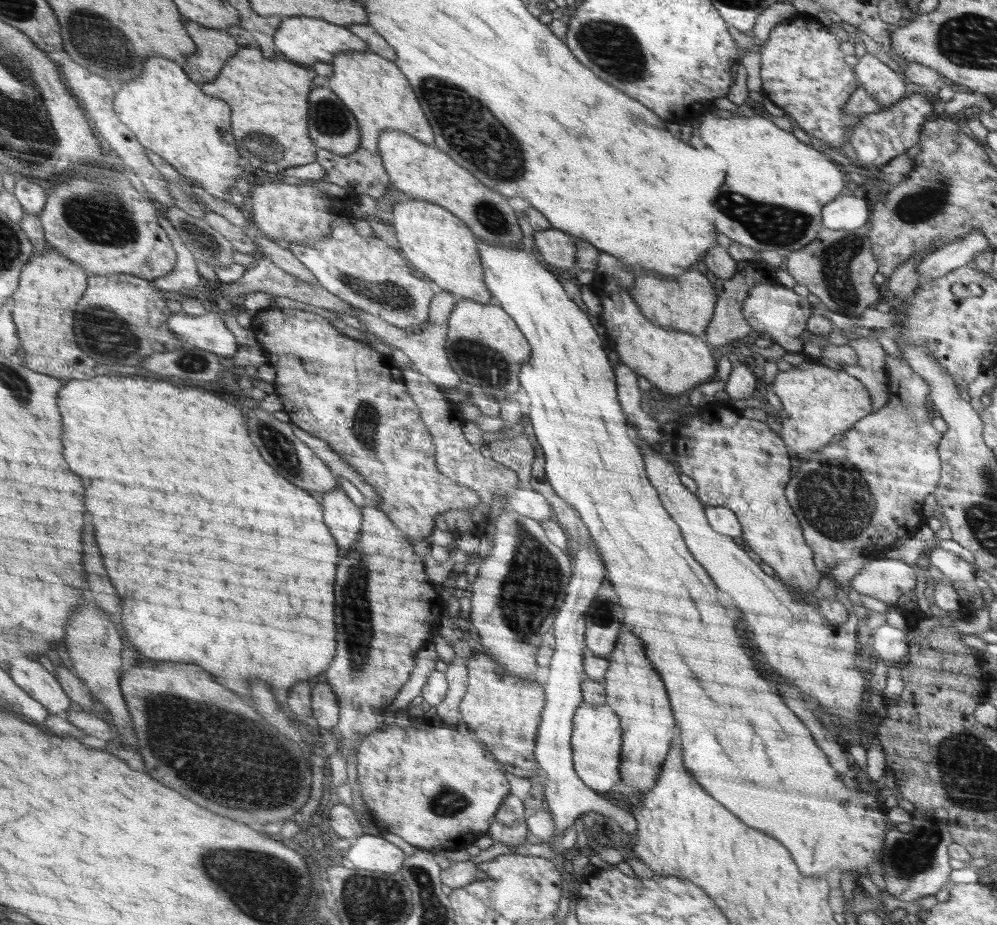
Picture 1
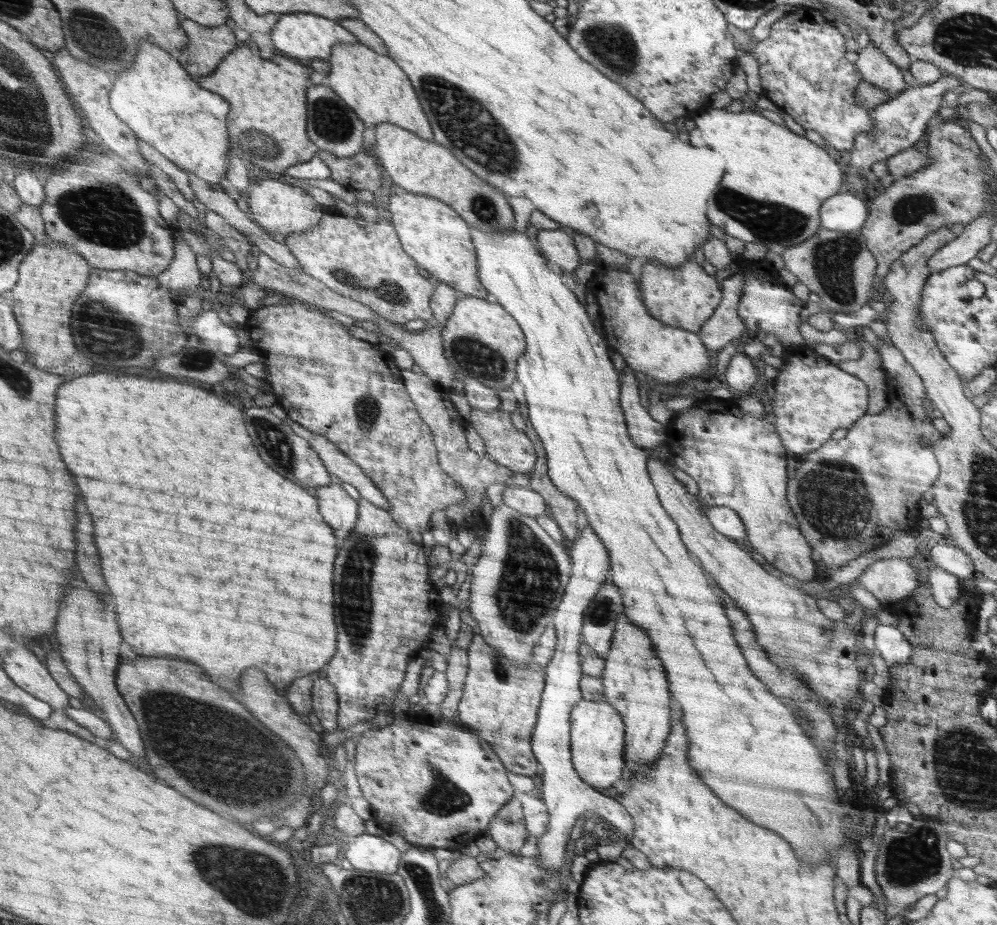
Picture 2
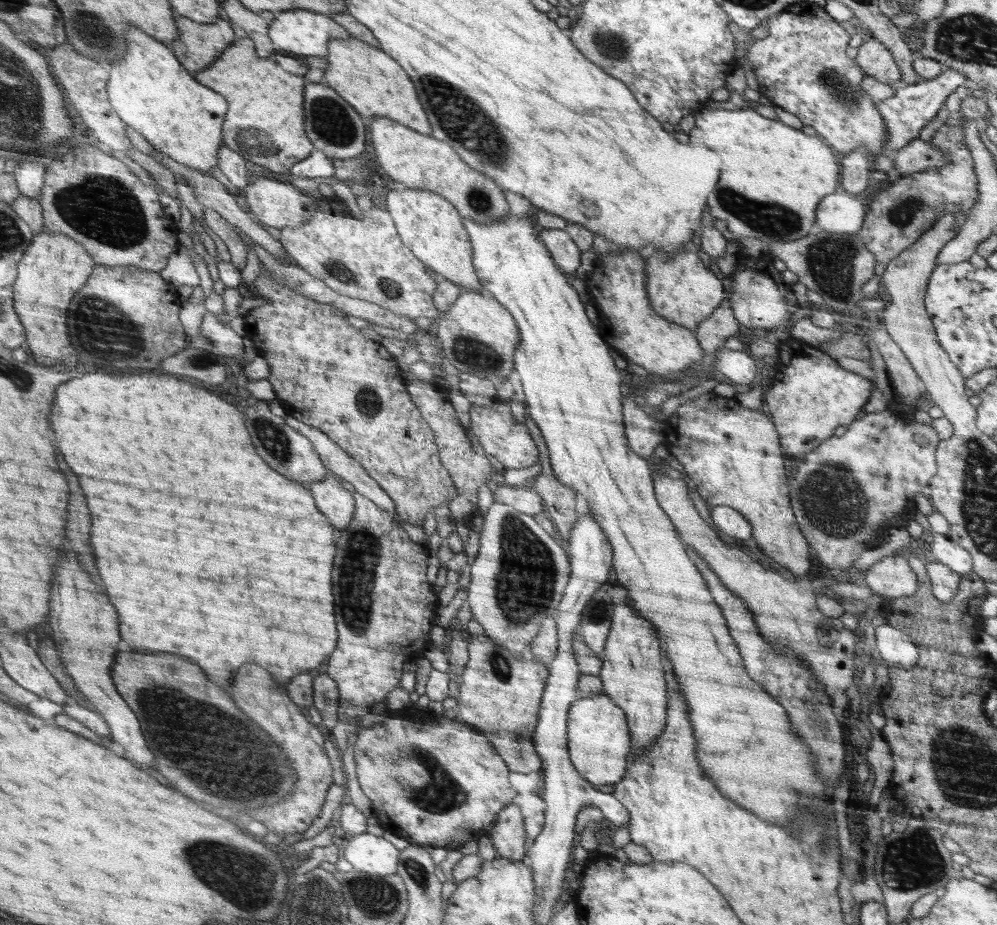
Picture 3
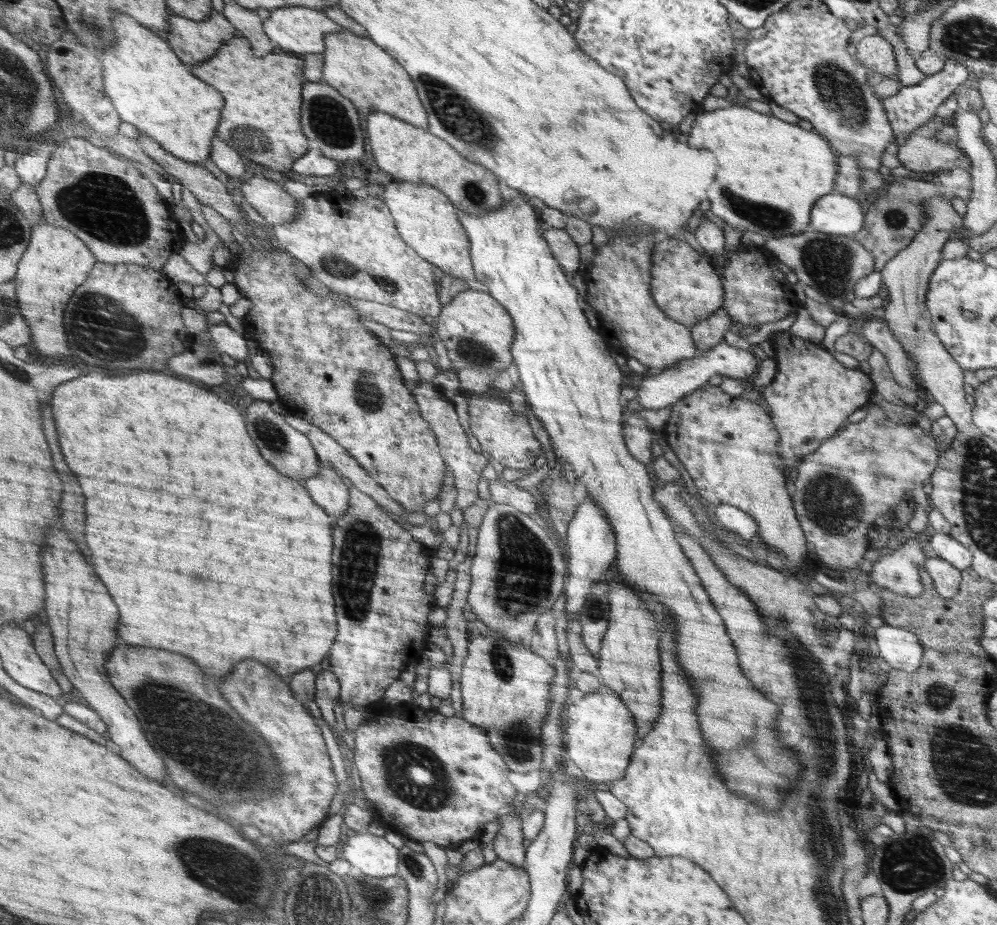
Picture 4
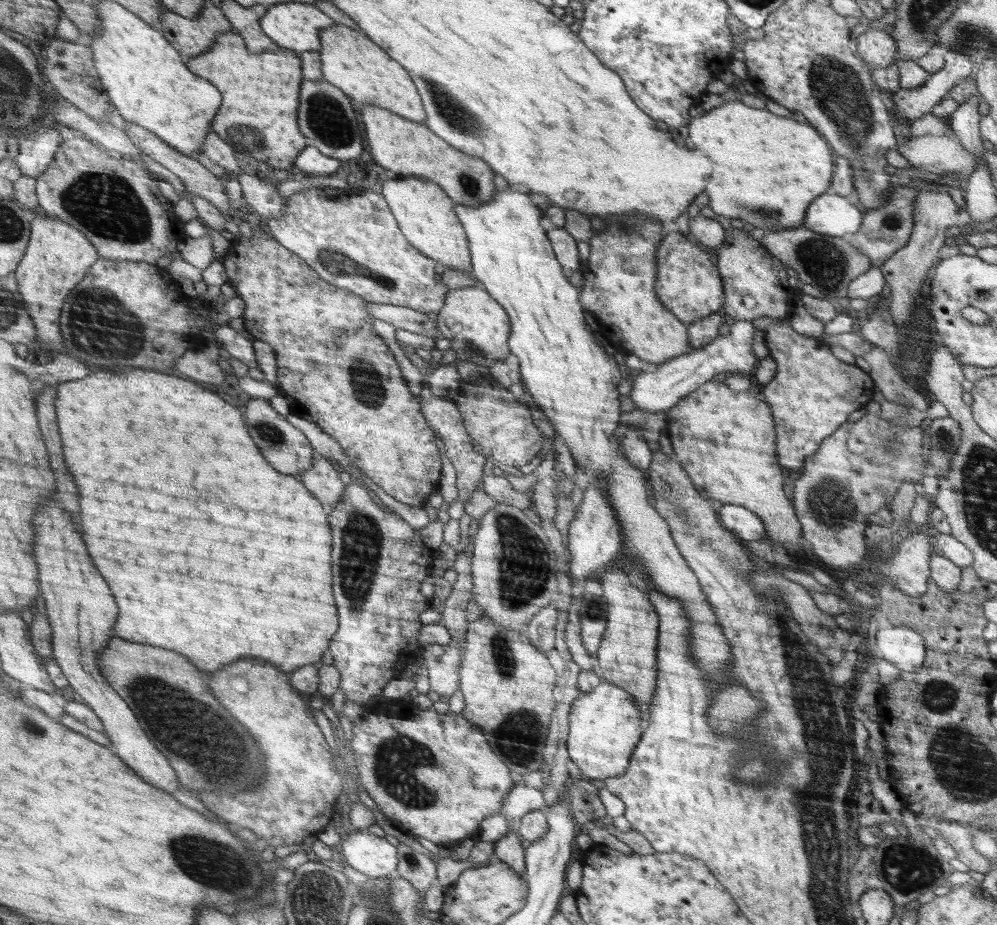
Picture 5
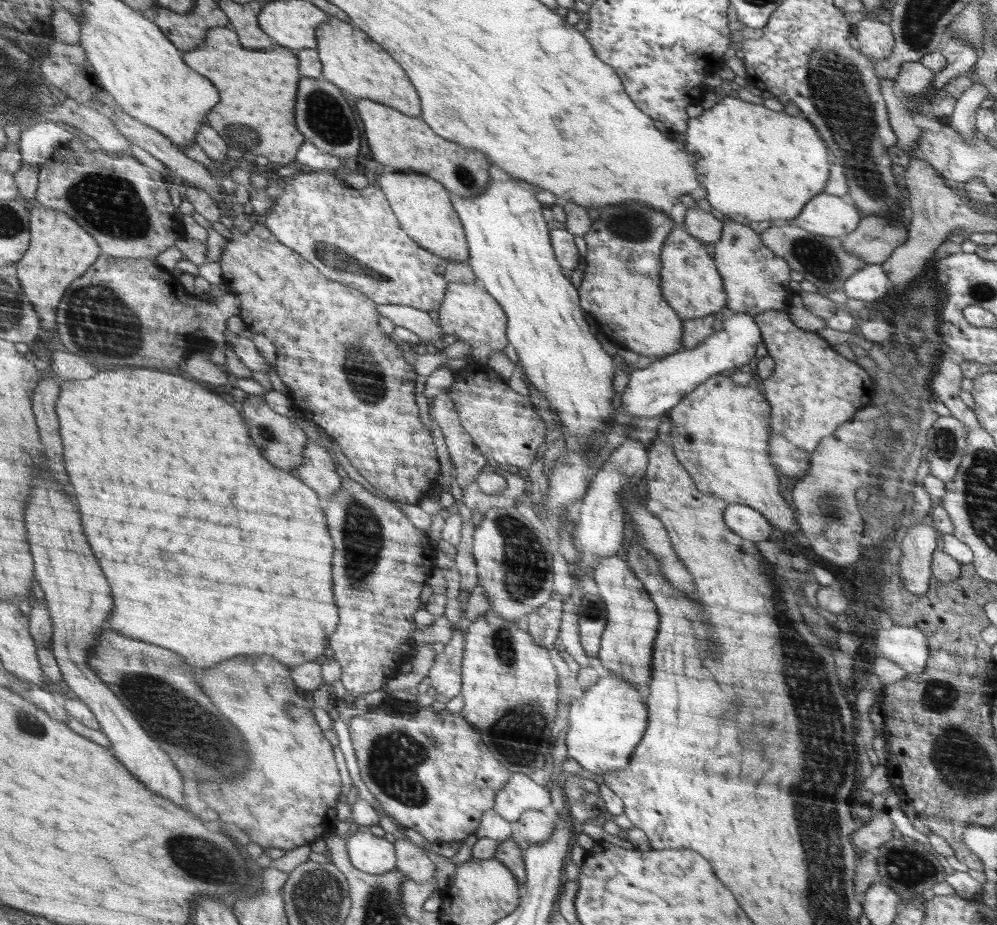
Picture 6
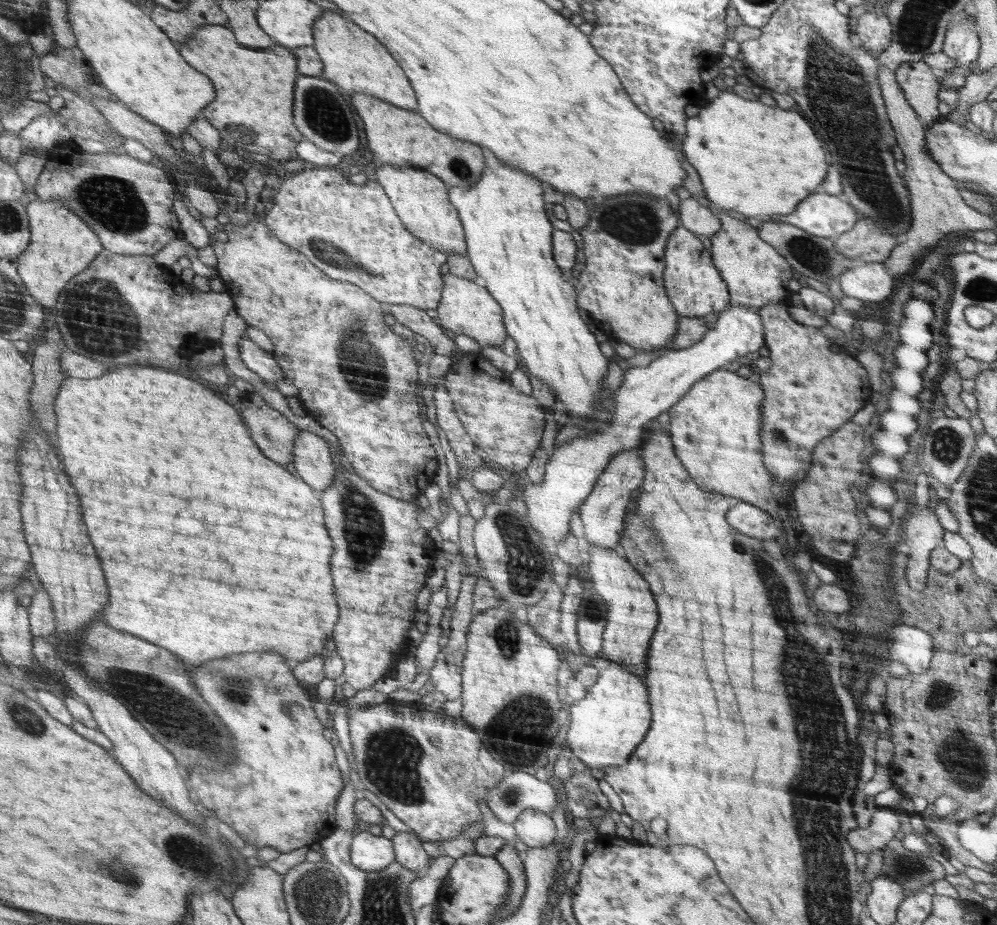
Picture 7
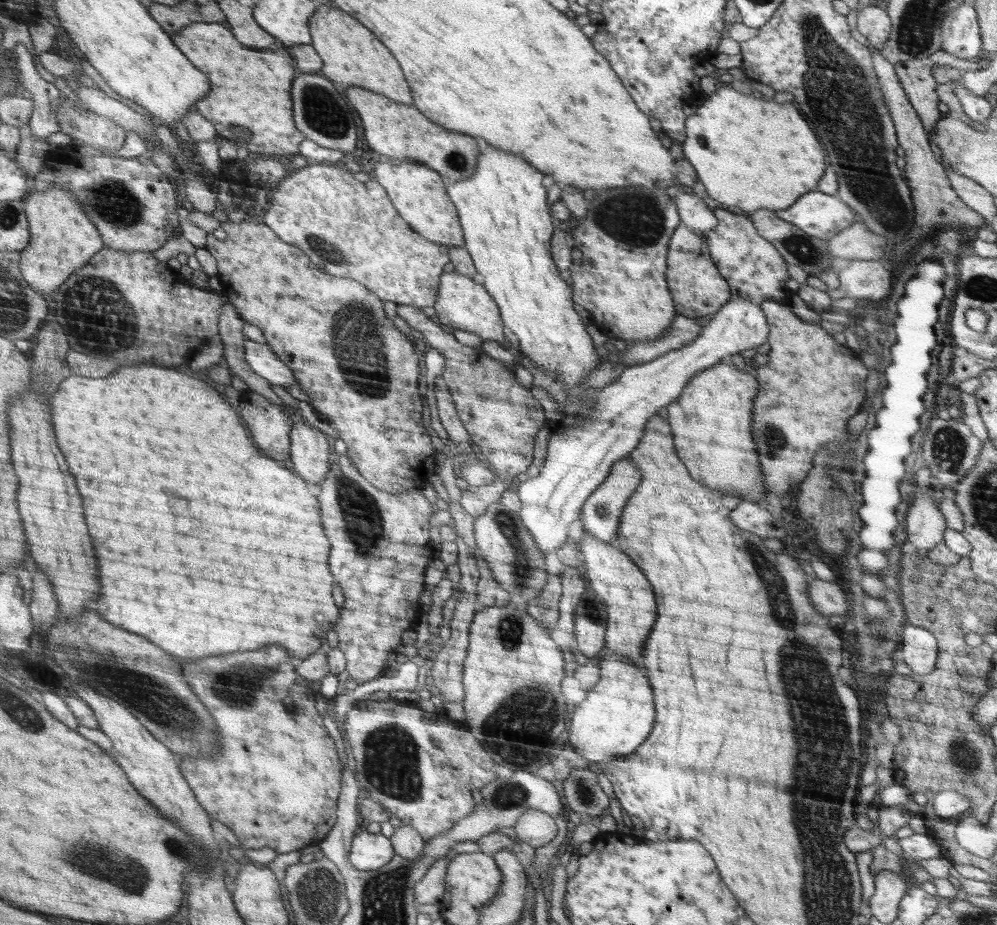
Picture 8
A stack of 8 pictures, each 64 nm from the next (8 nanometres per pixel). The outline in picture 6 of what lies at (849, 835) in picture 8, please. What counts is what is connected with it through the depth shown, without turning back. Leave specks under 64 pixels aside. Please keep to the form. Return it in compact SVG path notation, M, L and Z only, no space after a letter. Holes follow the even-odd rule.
M886 810L872 816L870 822L866 823L858 831L850 836L850 842L861 852L876 851L880 846L885 845L893 839L893 824L891 816Z

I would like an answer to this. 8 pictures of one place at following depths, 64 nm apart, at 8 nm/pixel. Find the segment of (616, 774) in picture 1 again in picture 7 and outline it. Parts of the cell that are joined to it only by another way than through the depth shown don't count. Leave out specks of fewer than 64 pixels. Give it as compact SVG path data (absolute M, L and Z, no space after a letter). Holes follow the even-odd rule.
M610 662L597 682L587 689L585 698L568 707L570 722L562 735L563 743L586 764L587 770L626 764L652 726L648 692L644 679Z

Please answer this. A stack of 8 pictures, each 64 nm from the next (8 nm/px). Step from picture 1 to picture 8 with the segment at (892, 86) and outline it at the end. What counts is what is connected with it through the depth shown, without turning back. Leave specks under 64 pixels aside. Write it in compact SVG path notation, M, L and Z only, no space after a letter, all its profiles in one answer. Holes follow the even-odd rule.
M868 5L857 11L856 33L868 44L870 48L880 50L892 31L892 20L888 12L876 5Z

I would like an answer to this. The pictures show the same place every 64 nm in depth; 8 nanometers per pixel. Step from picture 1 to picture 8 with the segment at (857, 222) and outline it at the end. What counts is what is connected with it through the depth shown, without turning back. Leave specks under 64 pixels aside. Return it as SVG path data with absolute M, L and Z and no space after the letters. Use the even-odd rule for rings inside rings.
M819 190L808 192L808 196L801 196L793 206L778 210L776 215L801 228L808 236L825 241L854 222L854 212L849 204Z

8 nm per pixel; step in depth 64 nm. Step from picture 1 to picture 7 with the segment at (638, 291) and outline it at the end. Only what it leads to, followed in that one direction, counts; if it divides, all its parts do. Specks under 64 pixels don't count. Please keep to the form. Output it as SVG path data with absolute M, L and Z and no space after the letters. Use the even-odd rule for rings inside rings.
M682 226L674 230L670 237L670 248L666 253L666 286L665 291L670 292L673 307L688 318L704 317L712 312L720 313L728 306L728 290L726 281L720 278L721 271L714 268L710 260L710 252L706 252L704 244L696 238L695 234Z

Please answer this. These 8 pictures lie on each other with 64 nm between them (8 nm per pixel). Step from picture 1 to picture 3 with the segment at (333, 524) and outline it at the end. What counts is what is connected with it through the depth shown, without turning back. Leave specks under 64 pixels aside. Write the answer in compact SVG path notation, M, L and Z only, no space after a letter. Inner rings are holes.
M329 472L324 480L312 482L310 490L314 492L314 496L318 496L318 508L322 508L322 512L326 512L330 520L334 520L334 528L344 530L350 520L353 520L355 498L342 488L340 482L336 482L336 474Z

